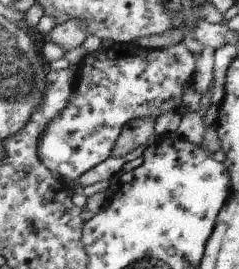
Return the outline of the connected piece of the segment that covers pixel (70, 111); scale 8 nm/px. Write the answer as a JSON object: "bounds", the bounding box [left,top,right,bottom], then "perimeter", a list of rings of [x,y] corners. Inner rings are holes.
{"bounds":[37,42,196,180],"perimeter":[[[137,42],[128,44],[111,44],[101,50],[85,55],[77,69],[77,82],[69,96],[68,102],[60,114],[53,117],[39,139],[37,155],[41,163],[51,171],[57,171],[67,180],[77,180],[85,171],[99,165],[110,157],[114,143],[123,126],[139,118],[156,118],[167,111],[180,111],[183,116],[181,101],[185,84],[192,87],[196,61],[189,49],[181,42],[166,48],[144,48]]]}

